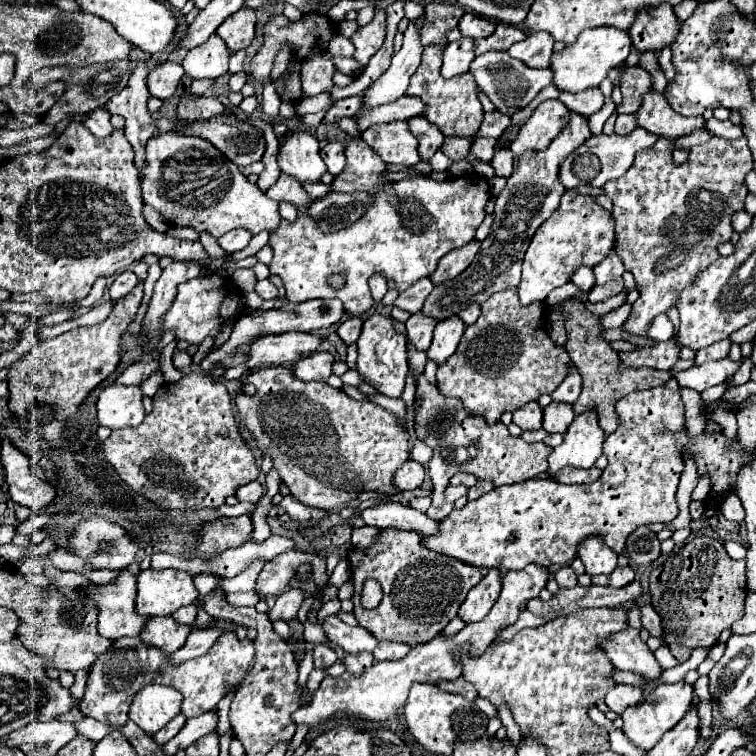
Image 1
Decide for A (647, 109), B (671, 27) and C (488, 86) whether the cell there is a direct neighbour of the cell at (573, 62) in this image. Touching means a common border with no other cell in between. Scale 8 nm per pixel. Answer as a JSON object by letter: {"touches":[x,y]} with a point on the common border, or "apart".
{"A":"apart","B":{"touches":[631,39]},"C":{"touches":[553,73]}}

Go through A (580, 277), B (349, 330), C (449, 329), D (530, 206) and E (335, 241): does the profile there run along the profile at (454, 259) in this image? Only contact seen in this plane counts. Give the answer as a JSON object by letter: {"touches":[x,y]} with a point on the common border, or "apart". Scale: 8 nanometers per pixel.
{"A":"apart","B":"apart","C":"apart","D":{"touches":[464,270]},"E":{"touches":[450,252]}}

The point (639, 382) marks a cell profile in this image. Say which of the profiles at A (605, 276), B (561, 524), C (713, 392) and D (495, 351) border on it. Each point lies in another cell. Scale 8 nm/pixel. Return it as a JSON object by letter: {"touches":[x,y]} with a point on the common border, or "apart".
{"A":"apart","B":{"touches":[623,397]},"C":"apart","D":{"touches":[578,371]}}

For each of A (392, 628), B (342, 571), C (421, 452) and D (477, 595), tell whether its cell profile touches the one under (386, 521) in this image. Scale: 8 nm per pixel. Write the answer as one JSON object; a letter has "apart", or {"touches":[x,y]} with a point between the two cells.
{"A":{"touches":[402,529]},"B":"apart","C":"apart","D":"apart"}

